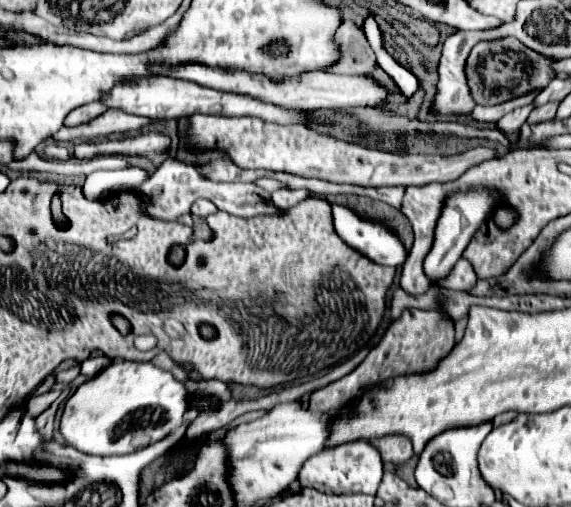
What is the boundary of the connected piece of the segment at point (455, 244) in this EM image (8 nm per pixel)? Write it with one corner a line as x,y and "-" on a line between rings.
471,188
467,192
457,192
447,198
447,204
443,208
443,214
435,230
435,244
423,264
427,276
431,276
433,280
439,280
441,276
447,276
451,272
453,264
461,258
461,252
467,248
475,230
483,222
483,212
487,212
497,200
501,200
501,196
495,190
487,190
487,188

